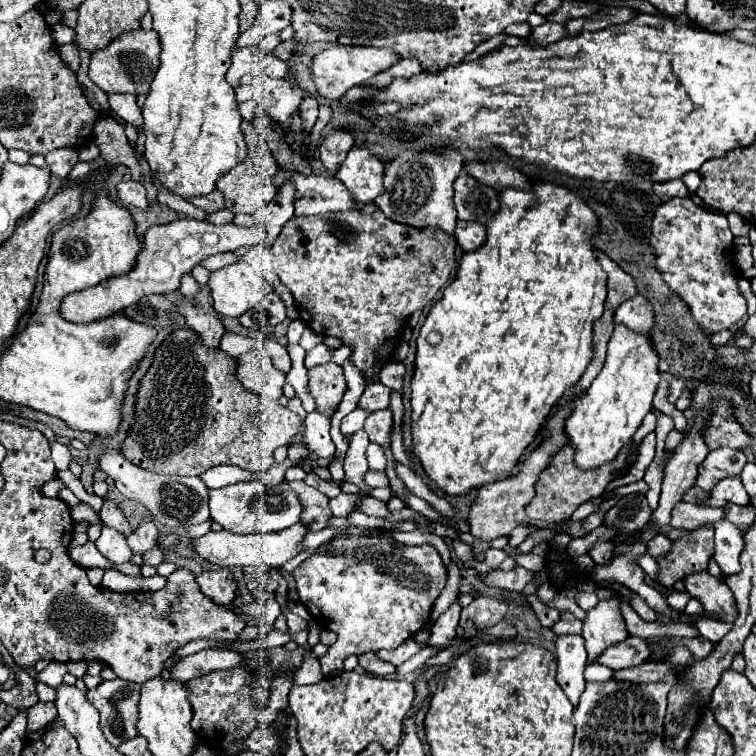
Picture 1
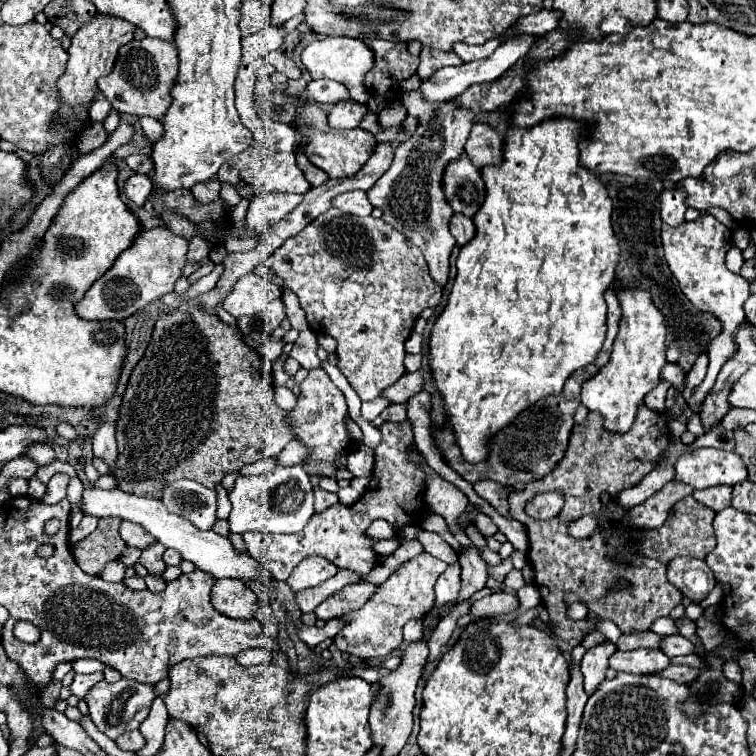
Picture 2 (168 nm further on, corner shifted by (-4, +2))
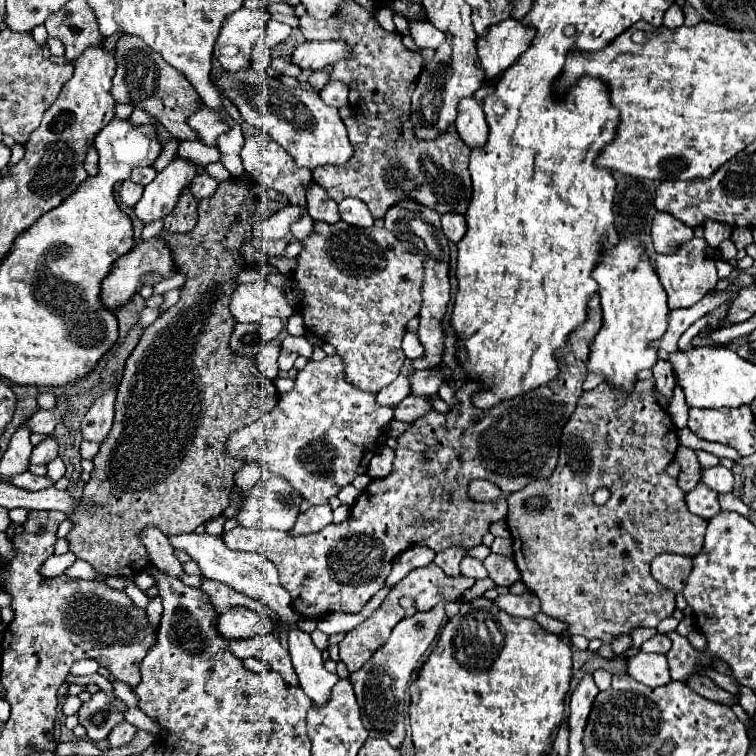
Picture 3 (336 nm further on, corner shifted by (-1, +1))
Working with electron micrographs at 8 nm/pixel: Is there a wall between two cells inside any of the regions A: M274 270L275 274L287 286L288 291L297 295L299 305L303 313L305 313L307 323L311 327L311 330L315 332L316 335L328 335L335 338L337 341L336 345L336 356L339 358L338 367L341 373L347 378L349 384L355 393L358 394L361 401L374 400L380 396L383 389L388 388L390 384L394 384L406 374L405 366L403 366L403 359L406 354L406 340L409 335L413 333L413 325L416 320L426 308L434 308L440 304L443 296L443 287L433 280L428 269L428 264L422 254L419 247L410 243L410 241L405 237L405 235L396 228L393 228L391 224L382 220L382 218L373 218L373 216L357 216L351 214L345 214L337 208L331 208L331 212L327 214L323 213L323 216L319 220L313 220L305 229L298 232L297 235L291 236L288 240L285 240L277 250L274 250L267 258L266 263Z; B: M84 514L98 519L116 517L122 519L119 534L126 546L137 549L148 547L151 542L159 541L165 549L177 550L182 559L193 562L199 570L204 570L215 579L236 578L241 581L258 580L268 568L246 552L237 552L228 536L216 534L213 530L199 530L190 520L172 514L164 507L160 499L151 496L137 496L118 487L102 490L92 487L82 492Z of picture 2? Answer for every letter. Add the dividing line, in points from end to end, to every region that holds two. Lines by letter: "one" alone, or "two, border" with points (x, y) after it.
A: one
B: two, border (122, 520), (127, 519), (139, 524), (154, 540)

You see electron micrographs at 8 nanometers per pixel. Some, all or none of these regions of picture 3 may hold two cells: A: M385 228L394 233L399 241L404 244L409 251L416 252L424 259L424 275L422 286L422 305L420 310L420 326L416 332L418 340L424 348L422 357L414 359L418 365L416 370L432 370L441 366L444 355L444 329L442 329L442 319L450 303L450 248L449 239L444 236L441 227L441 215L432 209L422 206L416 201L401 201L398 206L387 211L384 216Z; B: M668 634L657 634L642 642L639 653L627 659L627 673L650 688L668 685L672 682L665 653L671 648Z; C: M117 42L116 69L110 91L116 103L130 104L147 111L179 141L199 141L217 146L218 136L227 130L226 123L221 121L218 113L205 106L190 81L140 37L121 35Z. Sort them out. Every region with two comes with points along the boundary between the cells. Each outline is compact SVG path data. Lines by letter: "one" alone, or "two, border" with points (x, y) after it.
A: one
B: two, border (639, 651), (652, 653), (664, 654)
C: two, border (204, 106), (201, 106), (188, 118), (188, 124), (198, 135), (199, 140)

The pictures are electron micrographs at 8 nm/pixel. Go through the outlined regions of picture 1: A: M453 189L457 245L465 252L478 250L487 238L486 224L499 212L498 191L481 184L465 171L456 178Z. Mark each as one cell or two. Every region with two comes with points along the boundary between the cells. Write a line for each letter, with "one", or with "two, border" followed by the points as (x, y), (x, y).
A: two, border (457, 219), (479, 221), (485, 225)

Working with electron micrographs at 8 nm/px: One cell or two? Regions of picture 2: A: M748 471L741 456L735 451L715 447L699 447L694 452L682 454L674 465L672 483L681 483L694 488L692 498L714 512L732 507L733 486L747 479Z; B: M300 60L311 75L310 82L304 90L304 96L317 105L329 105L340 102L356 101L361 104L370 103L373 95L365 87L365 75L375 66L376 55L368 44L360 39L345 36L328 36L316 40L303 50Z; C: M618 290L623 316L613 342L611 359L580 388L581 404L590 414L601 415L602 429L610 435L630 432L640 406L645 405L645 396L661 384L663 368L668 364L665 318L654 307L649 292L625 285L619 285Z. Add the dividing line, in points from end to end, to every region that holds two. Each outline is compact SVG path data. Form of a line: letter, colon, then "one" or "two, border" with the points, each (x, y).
A: two, border (732, 486), (719, 484), (694, 489)
B: two, border (312, 79), (327, 78), (340, 82), (353, 100)
C: one

